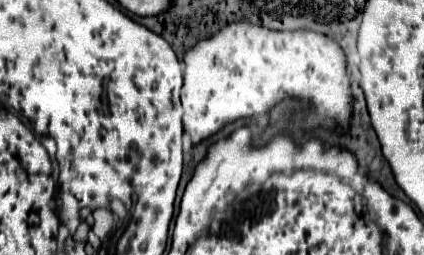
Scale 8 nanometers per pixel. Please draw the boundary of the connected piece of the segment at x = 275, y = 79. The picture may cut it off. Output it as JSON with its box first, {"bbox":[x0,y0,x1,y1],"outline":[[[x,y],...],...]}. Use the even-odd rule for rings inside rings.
{"bbox":[181,21,353,143],"outline":[[[241,21],[225,25],[217,35],[207,41],[199,41],[197,47],[185,53],[185,83],[181,89],[181,103],[185,109],[183,127],[191,135],[193,143],[207,139],[209,135],[217,133],[225,123],[241,117],[255,117],[259,127],[263,127],[267,123],[269,109],[283,97],[299,97],[313,103],[313,113],[305,119],[305,129],[313,129],[319,125],[347,127],[353,99],[341,47],[333,39],[327,39],[325,35],[315,35],[313,31],[271,31]]]}

